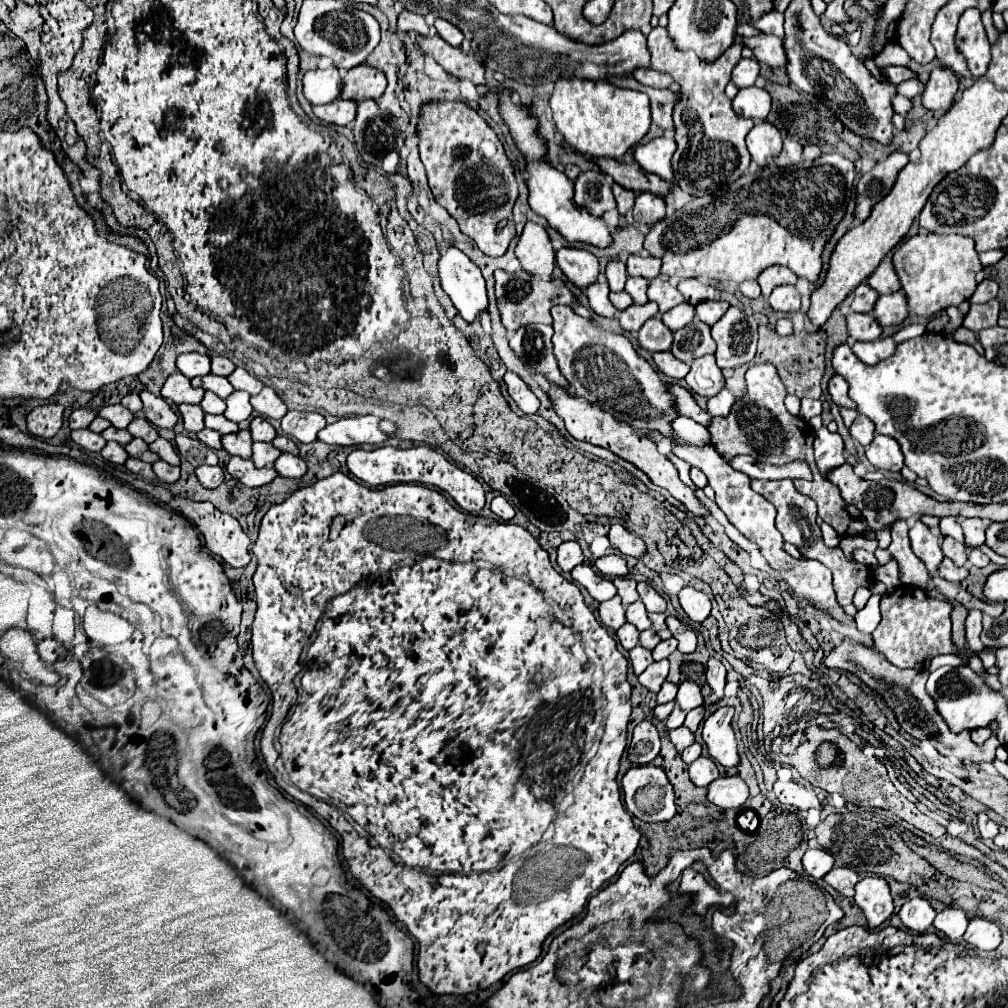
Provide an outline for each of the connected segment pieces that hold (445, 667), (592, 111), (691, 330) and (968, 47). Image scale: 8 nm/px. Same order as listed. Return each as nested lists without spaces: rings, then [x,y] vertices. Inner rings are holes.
[[[336,472],[336,474],[332,474],[332,476],[328,476],[328,478],[324,478],[324,480],[318,480],[318,482],[316,482],[316,484],[312,484],[312,486],[308,486],[308,488],[300,488],[300,490],[296,490],[296,492],[294,492],[294,494],[292,494],[292,496],[290,496],[290,498],[288,498],[288,500],[284,500],[284,502],[280,502],[280,504],[274,504],[274,506],[272,506],[272,508],[270,508],[270,510],[268,510],[268,512],[266,512],[266,514],[264,514],[264,518],[262,518],[262,524],[260,524],[260,530],[258,530],[258,540],[256,540],[256,544],[254,544],[254,550],[252,550],[252,552],[254,552],[254,554],[256,554],[256,558],[257,558],[257,560],[258,560],[258,565],[257,565],[257,568],[256,568],[256,574],[254,574],[254,588],[256,588],[256,604],[257,604],[257,610],[256,610],[256,618],[254,618],[254,622],[252,622],[252,654],[254,654],[254,664],[256,664],[256,668],[258,668],[258,672],[260,672],[260,676],[262,676],[262,680],[264,680],[264,682],[266,682],[266,684],[268,684],[268,688],[270,688],[270,692],[272,692],[272,716],[270,716],[270,720],[268,720],[268,724],[266,724],[266,728],[264,728],[264,732],[262,732],[262,740],[260,740],[260,752],[262,752],[262,754],[264,754],[264,760],[266,760],[266,766],[268,766],[268,770],[270,770],[270,772],[272,772],[272,774],[274,774],[274,762],[276,762],[276,748],[274,748],[274,734],[276,734],[276,730],[278,730],[278,726],[280,726],[280,724],[282,724],[282,722],[284,722],[284,720],[286,720],[286,716],[288,716],[288,712],[290,712],[290,706],[292,706],[292,704],[294,704],[294,702],[296,702],[296,686],[294,686],[294,678],[296,678],[296,674],[298,674],[298,672],[300,672],[300,664],[298,664],[298,660],[300,660],[300,654],[302,654],[302,650],[304,650],[304,644],[306,644],[306,642],[308,642],[308,640],[310,640],[310,636],[312,636],[312,634],[314,634],[314,630],[316,630],[316,622],[318,622],[318,620],[320,620],[320,616],[322,616],[322,614],[324,614],[324,622],[322,622],[322,626],[320,626],[320,630],[318,630],[318,636],[316,636],[316,638],[314,638],[314,640],[312,640],[312,644],[310,644],[310,650],[308,650],[308,656],[306,656],[306,664],[304,664],[304,674],[302,674],[302,694],[300,694],[300,696],[298,696],[298,702],[296,702],[296,706],[294,706],[294,712],[292,712],[292,716],[290,716],[290,718],[288,718],[288,720],[286,720],[286,722],[284,722],[284,726],[282,726],[282,732],[280,732],[280,746],[282,746],[282,750],[280,750],[280,758],[282,758],[282,760],[284,760],[284,766],[286,766],[286,772],[288,772],[288,774],[290,774],[290,780],[292,780],[292,784],[294,784],[294,786],[292,786],[292,784],[286,784],[286,782],[284,782],[284,780],[282,780],[282,778],[280,778],[280,776],[278,776],[278,774],[276,774],[276,776],[274,776],[274,778],[276,778],[276,782],[278,782],[278,786],[280,786],[280,788],[282,788],[282,790],[284,790],[284,792],[288,792],[288,794],[290,794],[290,796],[292,796],[292,798],[296,798],[296,800],[300,800],[300,802],[302,802],[302,804],[306,804],[306,806],[308,806],[308,808],[312,808],[312,810],[314,810],[314,812],[316,812],[316,814],[320,814],[320,816],[322,816],[322,818],[326,818],[326,820],[328,820],[328,822],[330,822],[330,826],[332,826],[332,828],[334,828],[334,830],[336,830],[336,832],[338,832],[338,834],[340,834],[340,836],[342,836],[342,854],[344,854],[344,860],[346,860],[346,862],[348,862],[348,870],[350,870],[350,874],[352,874],[352,876],[354,876],[354,878],[356,878],[356,880],[358,880],[358,882],[360,882],[360,884],[362,884],[362,886],[364,886],[364,888],[366,888],[366,890],[368,890],[368,892],[372,892],[372,894],[374,894],[374,896],[376,896],[376,898],[380,898],[380,900],[382,900],[382,902],[386,902],[386,904],[388,904],[388,906],[390,906],[390,908],[392,908],[392,912],[394,912],[394,916],[396,916],[396,918],[398,918],[398,920],[400,920],[400,922],[402,922],[402,924],[404,924],[404,926],[406,926],[406,928],[408,928],[408,932],[410,932],[410,934],[412,934],[412,936],[414,936],[414,938],[416,938],[416,940],[418,940],[418,948],[420,948],[420,950],[418,950],[418,976],[420,976],[420,982],[422,982],[422,984],[424,984],[424,986],[426,986],[426,988],[428,988],[428,990],[430,990],[430,992],[434,992],[434,994],[470,994],[470,992],[476,992],[476,990],[486,990],[486,988],[490,988],[490,986],[492,986],[492,984],[496,984],[496,982],[500,982],[500,980],[502,980],[502,978],[504,978],[504,976],[506,976],[506,974],[508,974],[508,972],[512,972],[512,970],[518,970],[518,968],[522,968],[522,966],[526,966],[526,964],[530,964],[530,962],[534,962],[534,960],[536,960],[536,958],[538,958],[538,954],[540,954],[540,950],[542,950],[542,942],[544,942],[544,938],[546,938],[546,936],[548,936],[548,934],[550,934],[550,932],[552,932],[552,930],[554,930],[554,928],[558,928],[558,926],[560,926],[560,924],[564,924],[564,922],[568,922],[568,920],[570,920],[570,918],[572,918],[572,916],[576,916],[576,914],[580,914],[580,912],[582,912],[582,908],[584,908],[584,906],[586,906],[586,902],[588,902],[588,898],[590,898],[590,896],[592,896],[592,892],[596,892],[596,890],[598,890],[598,888],[600,888],[600,886],[602,886],[602,884],[604,884],[604,882],[606,882],[606,880],[610,880],[610,878],[612,878],[612,876],[614,876],[614,874],[616,874],[616,872],[618,872],[618,870],[620,870],[620,866],[622,866],[622,864],[624,864],[624,862],[626,862],[626,860],[628,860],[628,858],[630,858],[630,856],[632,856],[632,854],[634,854],[634,852],[636,852],[636,846],[638,846],[638,840],[640,840],[640,834],[638,834],[638,830],[636,830],[636,828],[634,828],[634,824],[632,824],[632,816],[630,816],[630,814],[628,814],[628,812],[626,812],[626,808],[624,808],[624,806],[622,806],[622,800],[620,800],[620,790],[618,790],[618,784],[616,784],[616,774],[618,774],[618,762],[620,762],[620,756],[622,756],[622,752],[624,752],[624,748],[626,748],[626,746],[627,746],[627,725],[628,725],[628,722],[629,722],[629,719],[630,719],[630,684],[628,684],[628,680],[626,680],[626,668],[628,668],[628,662],[626,662],[626,658],[624,658],[624,656],[622,656],[622,654],[620,654],[620,652],[618,652],[618,648],[616,648],[616,642],[614,642],[614,638],[612,638],[612,636],[610,636],[610,634],[608,634],[608,632],[606,632],[606,628],[604,628],[604,626],[602,626],[602,624],[600,624],[600,622],[598,622],[598,620],[596,620],[596,618],[594,618],[594,614],[592,614],[592,612],[590,612],[590,608],[588,608],[588,606],[586,606],[586,604],[584,604],[584,598],[582,598],[582,594],[580,594],[580,588],[578,588],[578,586],[576,586],[576,584],[572,584],[572,582],[568,582],[568,580],[566,580],[566,578],[564,578],[564,576],[562,576],[562,574],[560,574],[560,572],[556,572],[556,570],[554,570],[554,568],[552,568],[552,564],[550,564],[550,558],[548,558],[548,552],[546,552],[546,550],[542,550],[542,548],[540,548],[540,544],[538,544],[538,542],[536,542],[536,540],[534,540],[534,538],[532,538],[532,536],[530,536],[530,532],[528,532],[528,530],[526,530],[526,528],[520,528],[520,526],[516,526],[516,524],[510,524],[510,522],[496,522],[496,520],[492,520],[492,518],[482,518],[482,516],[474,516],[474,514],[468,514],[468,512],[466,512],[466,514],[464,514],[464,512],[460,512],[460,510],[456,510],[456,508],[454,508],[454,506],[452,506],[452,504],[450,504],[450,502],[448,502],[448,500],[446,500],[446,498],[444,498],[444,494],[440,494],[440,492],[438,492],[438,490],[432,490],[432,488],[426,488],[426,486],[420,486],[420,484],[394,484],[394,486],[384,486],[384,488],[368,488],[368,486],[364,486],[364,484],[358,484],[358,482],[356,482],[356,480],[352,480],[352,478],[350,478],[350,476],[346,476],[346,474],[340,474],[340,472]],[[344,514],[354,514],[354,518],[352,518],[352,520],[350,520],[350,522],[346,522],[346,526],[344,526],[344,528],[342,528],[342,530],[340,530],[340,534],[338,534],[338,538],[336,538],[336,540],[330,540],[330,538],[328,538],[328,536],[330,536],[330,526],[332,526],[332,522],[334,522],[334,518],[338,518],[338,516],[344,516]],[[440,548],[448,548],[448,558],[446,558],[446,554],[440,554]],[[378,570],[388,570],[388,572],[384,572],[384,574],[382,574],[382,576],[380,576],[380,574],[378,574],[378,576],[376,576],[376,578],[374,578],[374,580],[372,580],[372,582],[370,582],[370,584],[358,584],[358,582],[360,582],[360,580],[362,580],[362,578],[364,578],[364,576],[368,576],[368,574],[376,574],[376,572],[378,572]],[[584,646],[586,646],[586,648],[592,648],[592,650],[596,650],[596,654],[598,654],[598,656],[600,656],[600,660],[602,660],[602,664],[604,664],[604,686],[602,686],[602,692],[604,692],[604,696],[606,696],[606,700],[608,700],[608,708],[610,708],[610,710],[608,710],[608,716],[607,716],[607,717],[606,717],[606,719],[605,719],[605,723],[604,723],[604,725],[603,725],[603,732],[602,732],[602,736],[601,736],[601,737],[597,737],[597,742],[598,742],[598,743],[599,743],[599,748],[598,748],[598,752],[596,752],[596,756],[594,756],[594,758],[592,758],[592,759],[591,759],[591,760],[590,760],[590,761],[589,761],[589,762],[588,762],[588,764],[587,764],[587,763],[583,763],[583,761],[582,761],[582,760],[584,760],[584,752],[586,752],[586,750],[588,750],[588,748],[590,748],[590,746],[592,746],[592,740],[594,740],[594,738],[596,738],[596,732],[598,732],[598,728],[600,728],[600,722],[602,722],[602,718],[600,718],[600,708],[602,708],[602,706],[600,706],[600,704],[602,704],[602,694],[598,694],[598,692],[594,692],[594,688],[592,688],[592,686],[594,686],[594,664],[592,664],[592,660],[590,660],[590,654],[588,654],[588,658],[586,658],[586,648],[584,648]],[[570,780],[572,780],[572,787],[573,787],[573,791],[574,791],[574,794],[573,794],[573,792],[566,792],[566,794],[565,794],[565,796],[564,796],[564,798],[568,798],[568,801],[569,801],[569,800],[570,800],[570,802],[571,802],[571,805],[572,805],[572,806],[570,806],[570,808],[569,808],[569,807],[567,807],[567,808],[566,808],[566,809],[565,809],[565,810],[564,810],[564,813],[565,813],[565,812],[566,812],[566,818],[562,818],[562,816],[561,816],[561,815],[559,815],[559,814],[558,814],[558,811],[557,811],[557,809],[558,809],[558,806],[557,806],[557,807],[555,807],[555,806],[552,806],[552,800],[554,800],[554,798],[556,798],[556,794],[558,794],[558,790],[560,790],[560,788],[562,788],[562,786],[564,786],[564,784],[568,784],[568,782],[570,782]],[[561,818],[562,818],[562,820],[560,820],[560,822],[558,822],[558,828],[556,828],[556,834],[555,834],[555,827],[554,827],[554,825],[553,825],[553,824],[554,824],[554,823],[555,823],[555,822],[556,822],[556,821],[557,821],[557,820],[559,820],[559,819],[561,819]],[[553,836],[554,836],[554,844],[552,844],[552,848],[550,848],[550,850],[543,850],[543,849],[538,849],[538,848],[540,848],[540,844],[541,844],[541,843],[542,843],[542,841],[548,841],[548,840],[550,840],[550,839],[552,839],[552,838],[553,838]],[[424,868],[430,868],[430,870],[436,870],[436,871],[435,871],[435,873],[437,873],[437,876],[436,876],[436,875],[433,875],[433,874],[431,874],[431,873],[428,873],[428,872],[427,872],[427,871],[426,871],[426,870],[425,870],[425,869],[424,869]]]
[[[558,80],[550,96],[556,130],[580,154],[590,158],[620,160],[650,130],[648,96],[638,90],[618,88],[606,80]]]
[[[694,320],[692,324],[676,330],[670,352],[686,364],[690,364],[692,360],[696,360],[700,356],[714,354],[716,342],[710,336],[710,326],[700,320]]]
[[[968,8],[958,22],[956,48],[966,58],[968,70],[974,78],[980,78],[990,62],[990,42],[980,20],[978,8]]]

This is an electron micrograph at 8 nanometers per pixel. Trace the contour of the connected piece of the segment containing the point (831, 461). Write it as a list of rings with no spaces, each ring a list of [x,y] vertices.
[[[822,426],[814,436],[814,458],[822,476],[826,476],[828,470],[844,464],[842,452],[844,452],[844,442],[840,434],[828,432],[826,426]]]

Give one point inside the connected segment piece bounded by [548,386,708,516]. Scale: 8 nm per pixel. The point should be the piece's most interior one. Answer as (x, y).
(592, 425)

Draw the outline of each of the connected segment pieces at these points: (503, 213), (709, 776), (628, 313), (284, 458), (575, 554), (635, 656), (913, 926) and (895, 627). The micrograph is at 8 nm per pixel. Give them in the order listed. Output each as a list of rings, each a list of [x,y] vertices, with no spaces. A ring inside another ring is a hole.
[[[462,102],[426,104],[422,108],[418,130],[420,158],[426,166],[428,184],[436,202],[456,218],[460,230],[470,236],[484,254],[502,256],[516,234],[512,204],[518,194],[518,184],[512,162],[506,158],[496,132]],[[502,220],[506,220],[506,226],[502,232],[496,232]]]
[[[700,756],[698,760],[694,760],[690,766],[690,780],[696,784],[696,786],[708,786],[710,782],[714,782],[720,774],[718,774],[718,768],[716,768],[716,762],[706,758],[706,756]]]
[[[648,302],[644,306],[632,304],[620,312],[620,326],[628,332],[636,332],[652,316],[658,316],[658,304],[656,302]]]
[[[280,454],[276,458],[274,470],[284,478],[300,478],[306,472],[306,462],[294,454]]]
[[[562,542],[558,546],[558,566],[564,572],[570,572],[574,566],[584,562],[584,554],[578,542]]]
[[[642,646],[632,648],[628,654],[630,654],[630,662],[632,662],[632,668],[634,668],[636,674],[642,674],[642,672],[654,662],[650,650],[646,650],[646,648],[642,648]]]
[[[912,898],[906,902],[898,912],[902,924],[912,932],[926,932],[932,926],[932,920],[936,916],[936,910],[930,906],[926,898]]]
[[[900,586],[892,594],[884,594],[880,600],[882,622],[872,632],[876,650],[882,652],[898,668],[924,670],[938,654],[956,652],[950,640],[950,614],[952,602],[944,598],[930,598],[920,588]]]

